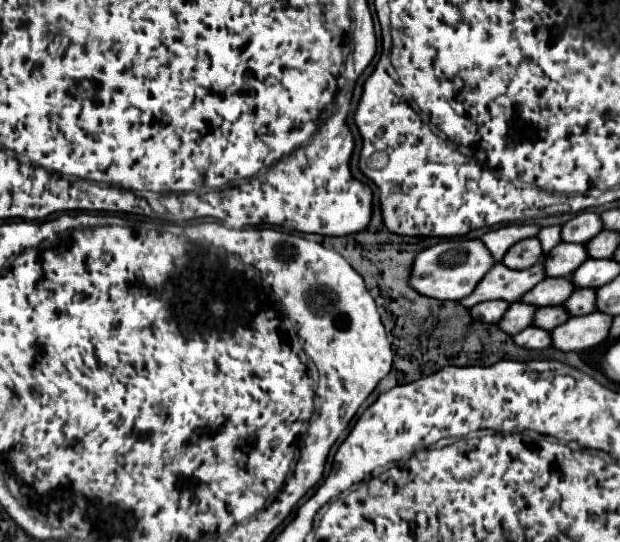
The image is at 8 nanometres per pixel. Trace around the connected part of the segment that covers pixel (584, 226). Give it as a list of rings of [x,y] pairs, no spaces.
[[[583,211],[579,215],[575,215],[571,221],[567,221],[563,225],[561,237],[567,243],[587,243],[589,239],[593,239],[593,235],[597,235],[601,231],[601,217],[599,213],[593,211]]]

